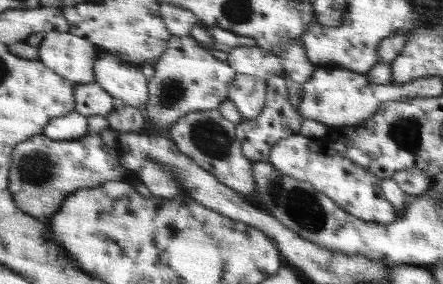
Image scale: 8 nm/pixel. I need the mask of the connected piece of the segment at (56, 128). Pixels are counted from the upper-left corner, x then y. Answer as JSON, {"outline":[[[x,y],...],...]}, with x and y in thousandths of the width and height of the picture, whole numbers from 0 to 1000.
{"outline":[[[165,387],[151,405],[111,419],[95,468],[124,496],[183,489],[201,468],[196,415]]]}

